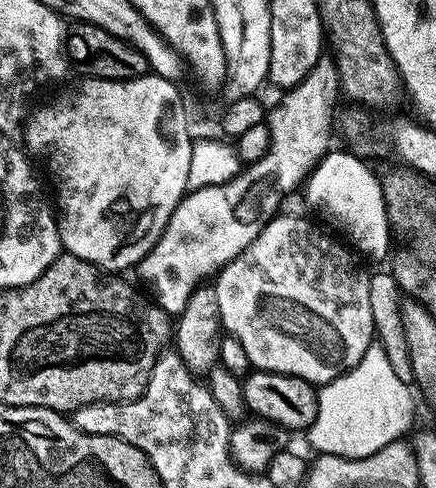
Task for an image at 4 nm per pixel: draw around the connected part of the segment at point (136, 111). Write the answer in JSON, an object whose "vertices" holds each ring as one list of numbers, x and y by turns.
{"vertices":[[149,73,137,79,83,78,78,80,73,87,66,88,57,99,50,100,45,107,40,107,33,115,31,112,27,116,22,127,22,143,33,156,35,156,34,154,41,155,48,162,48,171,52,174,53,185,56,186,54,207,58,212,58,226,63,250,67,254,86,260,87,263,92,263,105,273,124,273,127,267,135,268,139,265,148,256,150,249,154,249,154,245,162,237,174,209,188,191,190,153,194,142,187,131,187,119,190,115,187,110,184,111,184,99,180,96,179,89,176,88,177,84,173,80,164,79,155,73]]}

